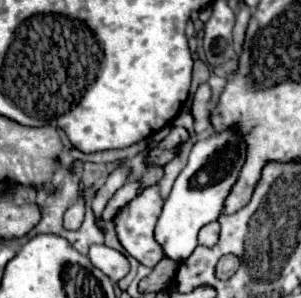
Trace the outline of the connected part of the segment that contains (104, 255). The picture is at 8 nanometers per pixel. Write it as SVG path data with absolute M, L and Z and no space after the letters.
M92 246L88 250L88 258L90 262L100 268L112 282L118 282L120 278L124 278L130 270L130 264L126 260L126 256L122 256L118 250L112 250L108 246Z

